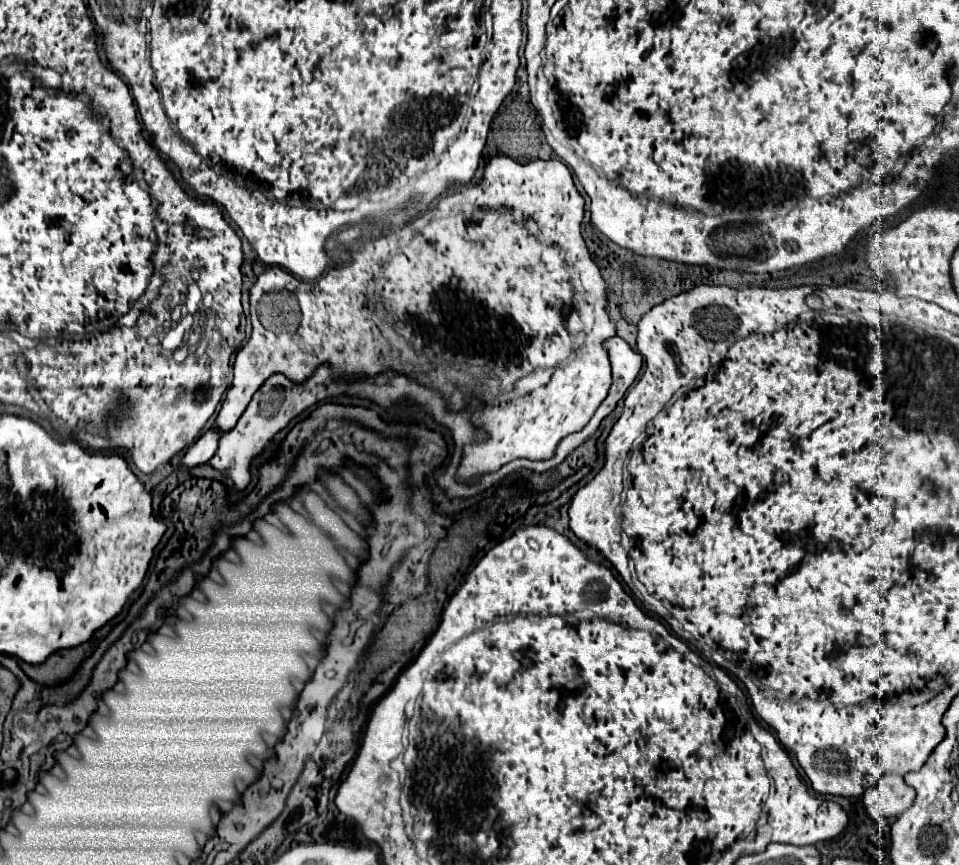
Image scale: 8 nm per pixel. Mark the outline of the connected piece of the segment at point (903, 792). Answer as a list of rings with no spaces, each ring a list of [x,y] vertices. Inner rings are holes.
[[[883,775],[881,781],[863,795],[863,803],[875,819],[899,817],[915,799],[913,787],[901,775]]]

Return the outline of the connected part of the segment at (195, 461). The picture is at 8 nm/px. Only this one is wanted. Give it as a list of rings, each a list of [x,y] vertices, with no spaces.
[[[219,427],[207,429],[207,431],[197,439],[197,443],[191,445],[191,449],[185,453],[181,465],[185,465],[185,467],[195,467],[195,465],[207,463],[207,461],[215,455],[215,451],[217,451],[217,447],[219,447],[219,439],[221,439],[221,429],[219,429]]]

